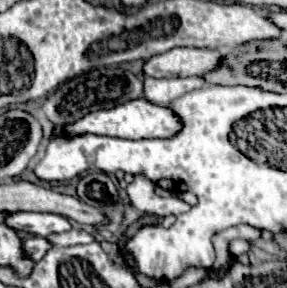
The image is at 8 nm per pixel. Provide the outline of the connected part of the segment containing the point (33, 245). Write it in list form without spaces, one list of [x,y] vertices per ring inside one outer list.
[[[30,236],[30,238],[24,238],[24,240],[22,240],[22,250],[24,250],[24,254],[26,254],[30,260],[34,260],[34,262],[38,262],[38,260],[46,254],[48,248],[52,248],[52,244],[50,244],[46,238],[40,238],[40,236]]]

